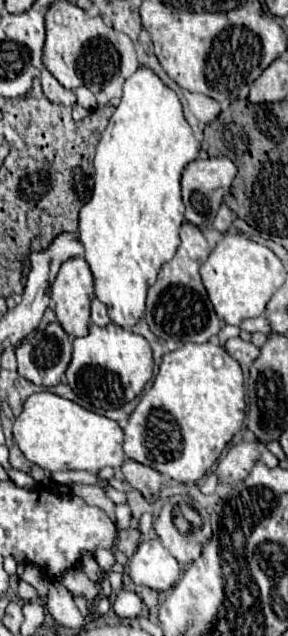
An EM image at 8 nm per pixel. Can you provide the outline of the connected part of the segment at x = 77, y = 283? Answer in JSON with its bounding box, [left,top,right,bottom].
[50,257,94,337]

